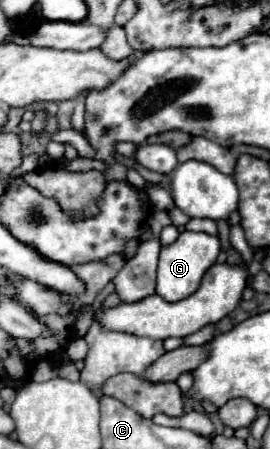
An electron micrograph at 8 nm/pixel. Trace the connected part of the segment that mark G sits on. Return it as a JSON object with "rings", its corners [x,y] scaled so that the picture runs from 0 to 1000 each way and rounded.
{"rings":[[[681,512],[644,543],[607,548],[593,557],[578,655],[600,659],[615,673],[659,673],[681,668],[689,659],[711,659],[733,646],[733,633],[748,633],[748,615],[763,610],[763,601],[800,584],[807,566],[815,535],[800,526]]]}

